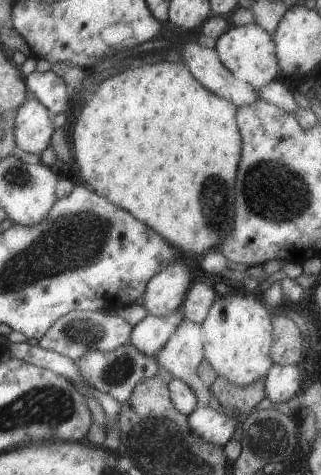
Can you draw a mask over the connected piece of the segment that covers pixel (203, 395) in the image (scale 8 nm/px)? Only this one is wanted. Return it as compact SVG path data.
M184 318L156 357L160 367L165 367L194 390L199 406L209 406L213 397L210 388L197 373L200 362L205 358L204 342L201 324Z

